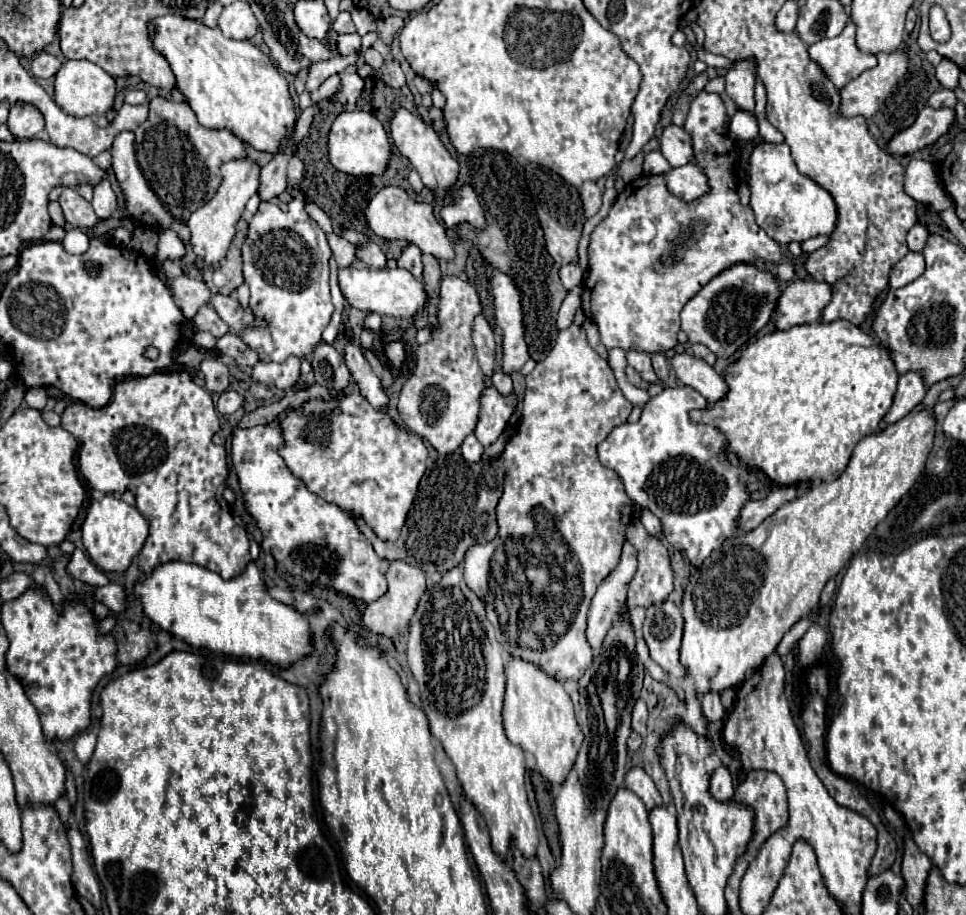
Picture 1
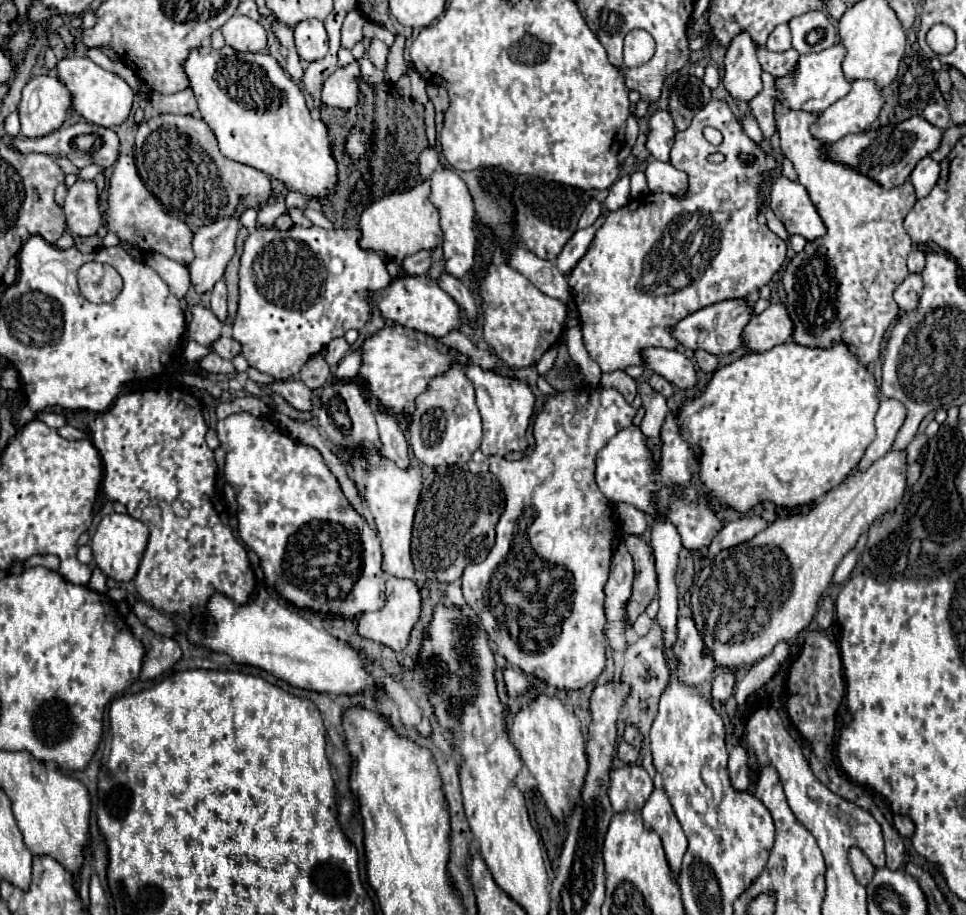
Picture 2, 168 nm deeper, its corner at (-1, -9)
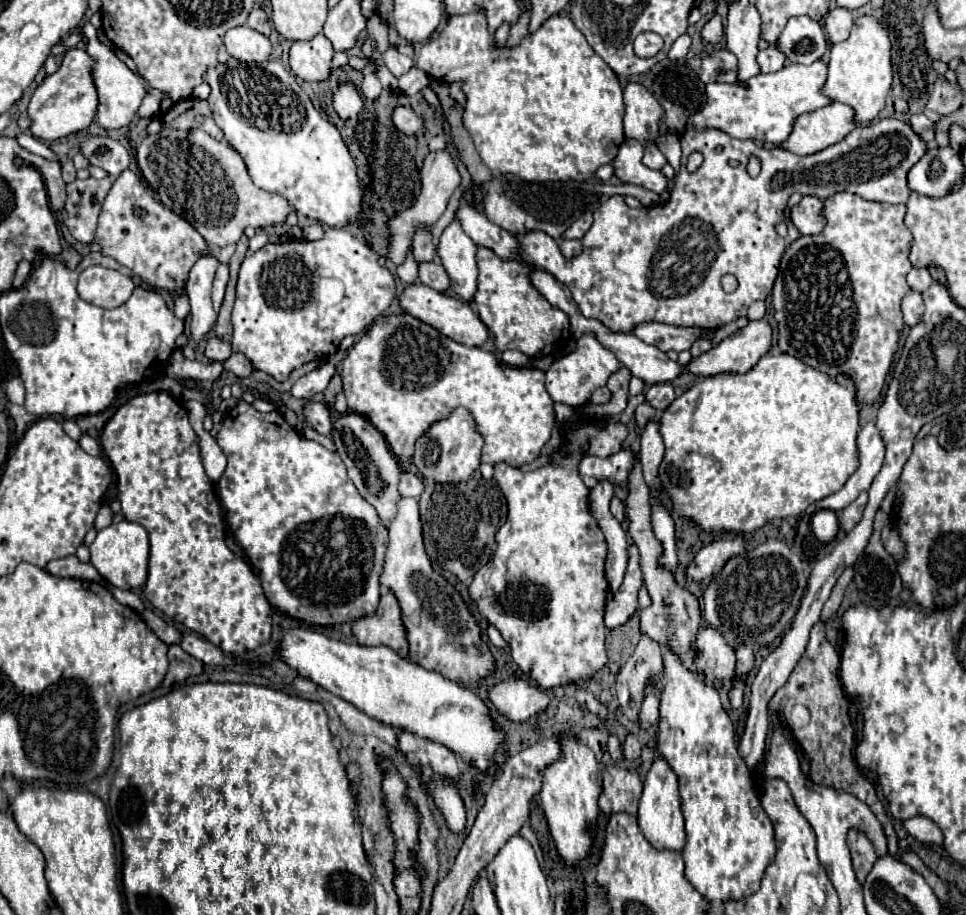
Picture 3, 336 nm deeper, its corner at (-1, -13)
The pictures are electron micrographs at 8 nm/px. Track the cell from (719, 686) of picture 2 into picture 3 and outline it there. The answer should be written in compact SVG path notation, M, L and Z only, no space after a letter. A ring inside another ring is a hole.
M742 644L736 648L736 656L738 656L736 674L748 674L754 668L754 650L750 646Z

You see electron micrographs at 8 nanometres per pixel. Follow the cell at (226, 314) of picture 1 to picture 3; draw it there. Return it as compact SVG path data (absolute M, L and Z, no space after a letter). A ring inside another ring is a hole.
M222 262L216 270L216 278L214 278L214 284L212 284L212 304L214 304L214 310L220 308L222 304L222 298L224 298L224 290L226 290L226 284L228 284L228 274L230 274L230 268L226 262Z

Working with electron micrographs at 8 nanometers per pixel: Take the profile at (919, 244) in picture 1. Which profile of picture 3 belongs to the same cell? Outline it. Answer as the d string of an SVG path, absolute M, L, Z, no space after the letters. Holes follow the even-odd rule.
M912 268L908 272L908 286L916 292L926 292L926 288L930 288L932 282L934 280L926 268Z

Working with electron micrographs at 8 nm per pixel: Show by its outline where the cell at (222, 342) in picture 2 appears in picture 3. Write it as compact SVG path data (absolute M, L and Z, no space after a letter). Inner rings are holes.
M236 352L224 362L224 368L238 378L248 378L254 372L254 366L250 364L250 360L246 360L246 356L236 354Z

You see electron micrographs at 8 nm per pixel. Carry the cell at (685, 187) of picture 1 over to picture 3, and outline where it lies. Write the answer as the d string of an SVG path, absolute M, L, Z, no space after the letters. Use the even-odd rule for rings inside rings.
M626 140L620 146L620 152L612 160L614 176L620 182L636 184L642 188L648 188L656 194L662 194L668 188L668 180L660 170L652 170L642 164L644 146L638 144L638 140Z

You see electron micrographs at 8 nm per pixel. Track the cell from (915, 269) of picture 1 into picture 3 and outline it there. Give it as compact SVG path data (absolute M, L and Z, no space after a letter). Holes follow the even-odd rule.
M910 290L906 294L906 298L902 300L902 312L904 312L904 322L912 328L914 324L918 324L918 320L922 320L922 312L924 312L924 300L922 294Z

